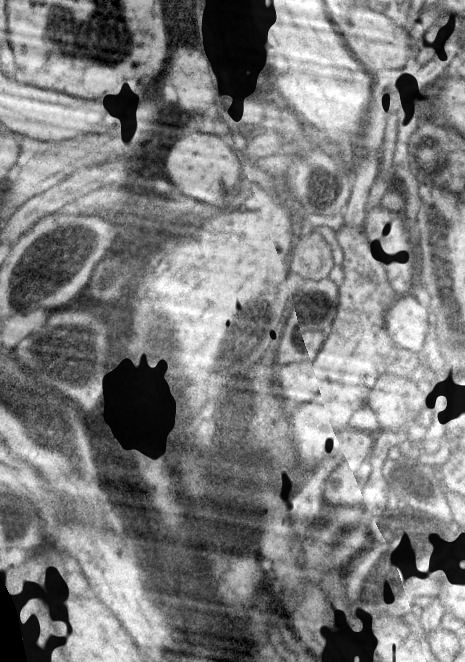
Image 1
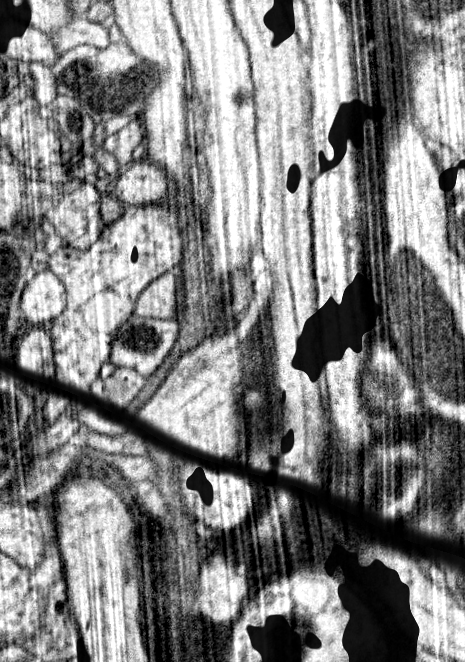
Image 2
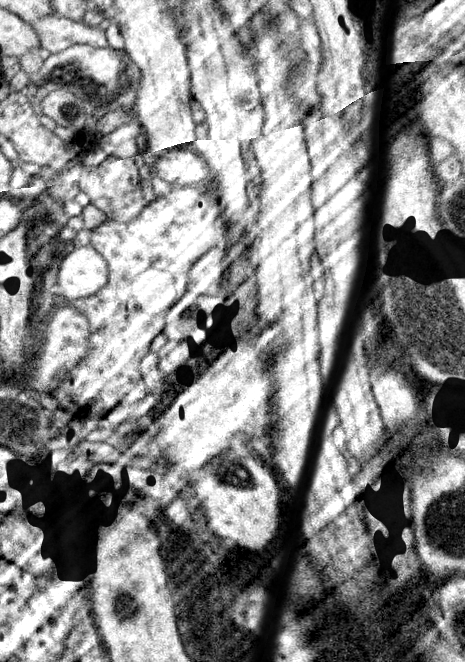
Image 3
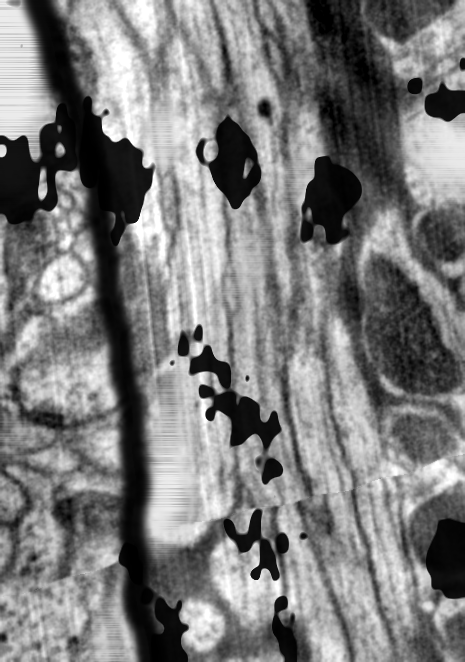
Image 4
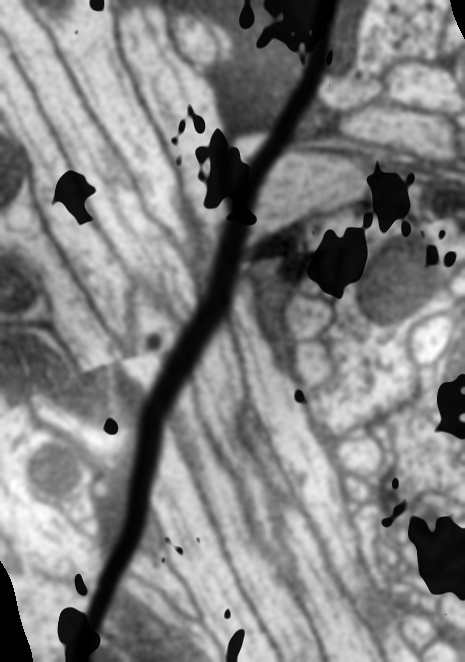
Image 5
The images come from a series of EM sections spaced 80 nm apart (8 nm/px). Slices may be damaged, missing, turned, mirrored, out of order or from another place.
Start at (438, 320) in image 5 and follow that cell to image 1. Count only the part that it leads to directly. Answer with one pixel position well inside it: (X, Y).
(406, 321)

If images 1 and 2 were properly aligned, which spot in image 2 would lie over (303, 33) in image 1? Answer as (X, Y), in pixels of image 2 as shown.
(98, 568)

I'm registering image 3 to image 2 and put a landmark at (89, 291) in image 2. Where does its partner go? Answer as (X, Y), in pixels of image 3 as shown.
(137, 268)

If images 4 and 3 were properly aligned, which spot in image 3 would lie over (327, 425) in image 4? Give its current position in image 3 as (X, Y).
(365, 406)

